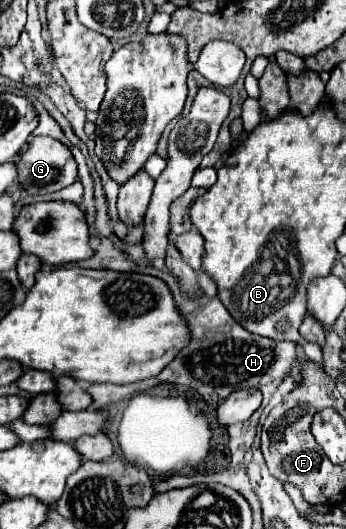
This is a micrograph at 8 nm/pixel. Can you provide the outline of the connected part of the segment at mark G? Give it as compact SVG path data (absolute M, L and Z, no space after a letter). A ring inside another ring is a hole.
M34 136L28 142L28 148L24 150L18 166L18 182L28 190L28 194L50 194L56 190L62 190L70 186L76 180L78 166L68 146L64 146L60 140L48 138L48 136Z

